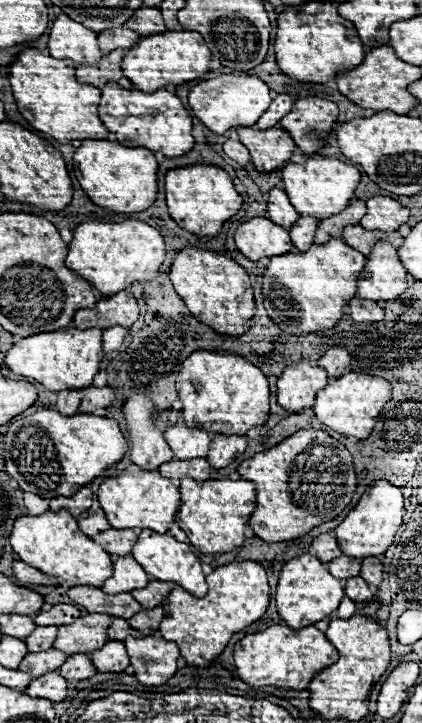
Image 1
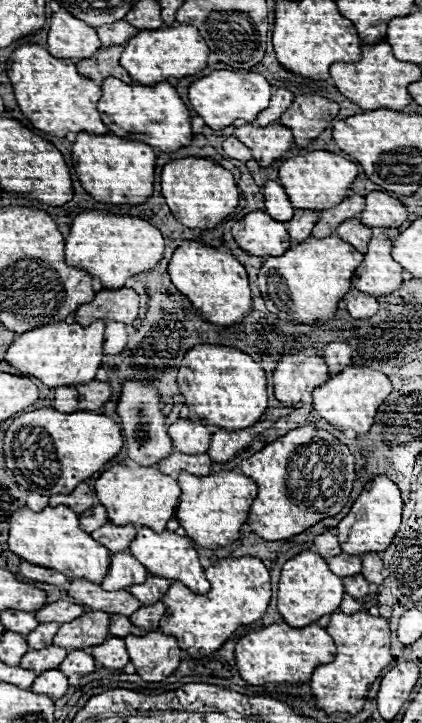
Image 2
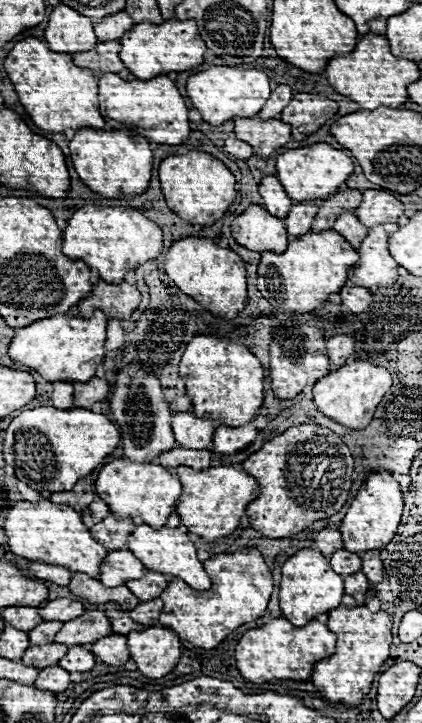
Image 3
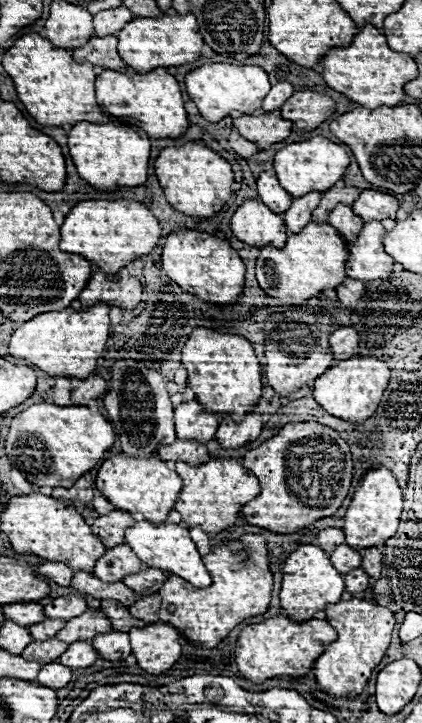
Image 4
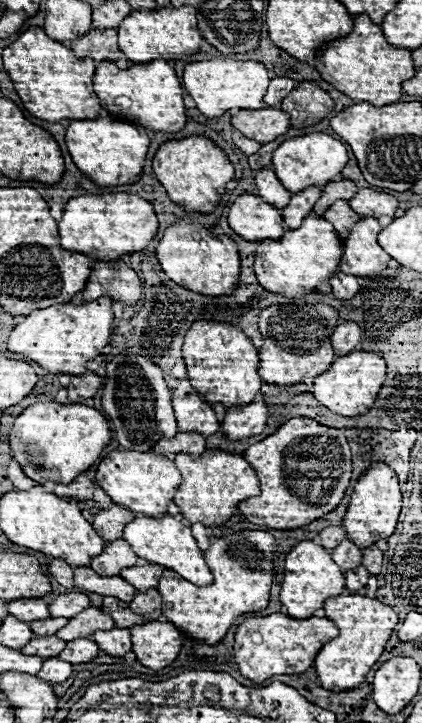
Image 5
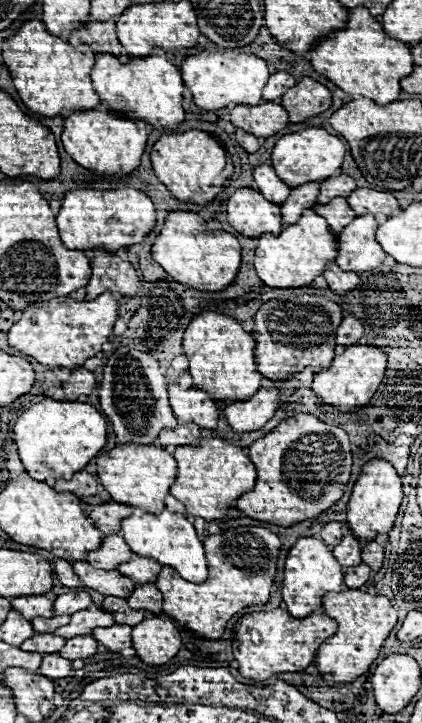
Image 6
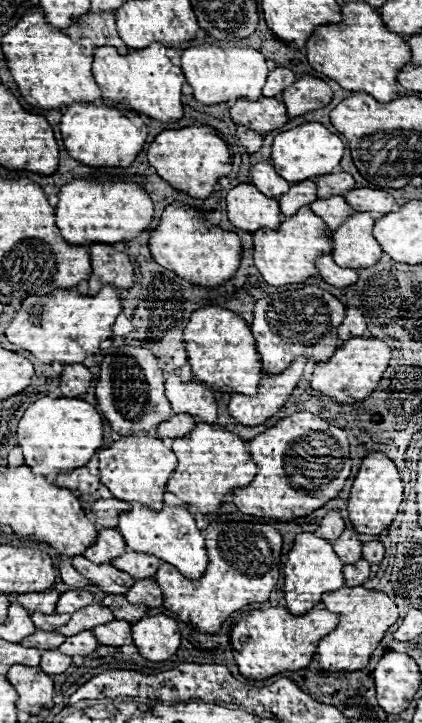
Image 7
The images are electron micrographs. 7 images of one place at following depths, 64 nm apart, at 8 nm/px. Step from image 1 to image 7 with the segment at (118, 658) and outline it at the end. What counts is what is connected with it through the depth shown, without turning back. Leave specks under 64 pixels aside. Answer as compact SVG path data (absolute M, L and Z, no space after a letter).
M112 620L108 624L94 626L94 636L98 638L100 644L106 646L124 646L132 642L130 624L126 620Z

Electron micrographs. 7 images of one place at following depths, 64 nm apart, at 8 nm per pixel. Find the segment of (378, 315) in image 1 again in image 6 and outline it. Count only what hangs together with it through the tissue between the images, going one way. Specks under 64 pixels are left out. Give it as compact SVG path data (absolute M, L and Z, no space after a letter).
M334 262L326 264L326 270L324 270L322 276L326 278L328 288L338 292L338 294L354 290L356 284L358 284L358 274L356 272L342 272Z

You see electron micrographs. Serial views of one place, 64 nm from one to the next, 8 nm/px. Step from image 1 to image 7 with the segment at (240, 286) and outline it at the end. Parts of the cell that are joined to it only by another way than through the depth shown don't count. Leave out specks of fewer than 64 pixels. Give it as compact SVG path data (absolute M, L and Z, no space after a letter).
M172 202L164 208L158 228L150 232L148 246L160 266L176 272L192 284L208 288L228 282L238 270L242 258L242 244L234 232L206 224L204 216L196 208L184 206L180 202Z

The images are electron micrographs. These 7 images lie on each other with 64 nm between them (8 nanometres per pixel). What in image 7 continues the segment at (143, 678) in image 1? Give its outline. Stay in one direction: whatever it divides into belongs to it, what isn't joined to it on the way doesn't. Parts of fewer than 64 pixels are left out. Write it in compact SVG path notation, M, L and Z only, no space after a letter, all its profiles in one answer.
M166 614L140 618L132 624L132 638L144 658L152 662L168 660L180 646L178 622Z

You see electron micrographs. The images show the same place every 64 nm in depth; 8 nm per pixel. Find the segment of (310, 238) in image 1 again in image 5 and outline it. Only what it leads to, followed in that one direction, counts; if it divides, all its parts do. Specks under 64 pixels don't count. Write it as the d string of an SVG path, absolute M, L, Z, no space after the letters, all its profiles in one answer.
M312 186L312 188L306 188L304 192L292 194L290 204L286 208L282 208L282 218L284 218L286 226L298 228L302 224L302 218L306 218L310 214L310 210L314 208L318 198L320 198L318 186Z

